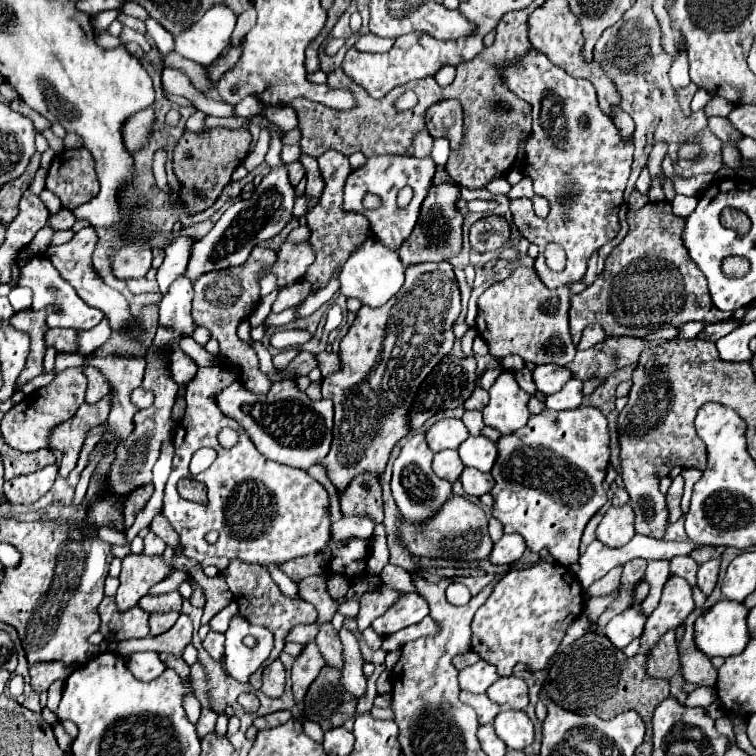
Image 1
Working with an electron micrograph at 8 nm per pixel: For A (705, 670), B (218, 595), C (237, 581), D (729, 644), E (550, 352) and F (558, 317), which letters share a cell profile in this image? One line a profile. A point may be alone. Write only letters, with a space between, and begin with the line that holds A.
A
B
C
D
E F

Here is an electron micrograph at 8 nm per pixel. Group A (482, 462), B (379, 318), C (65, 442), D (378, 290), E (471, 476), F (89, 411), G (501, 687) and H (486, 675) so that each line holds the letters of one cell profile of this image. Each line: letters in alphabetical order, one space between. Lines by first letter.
A
B
C F
D
E
G
H

